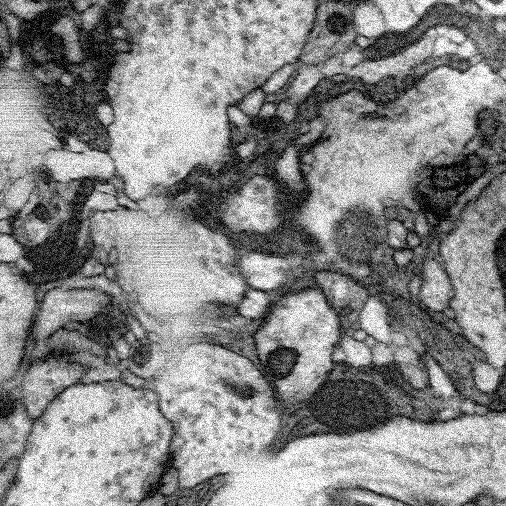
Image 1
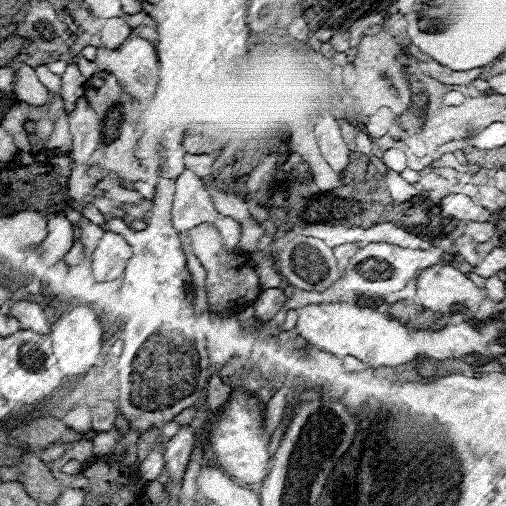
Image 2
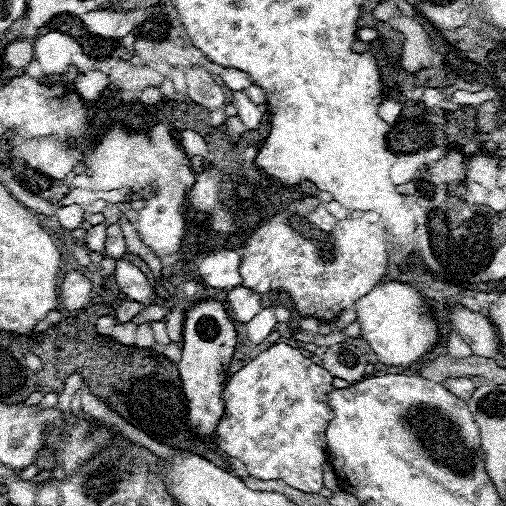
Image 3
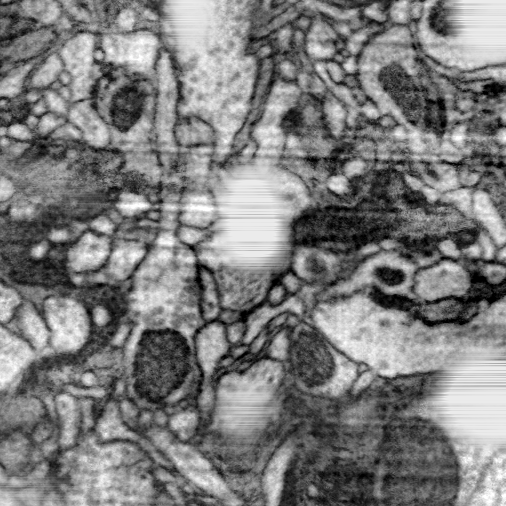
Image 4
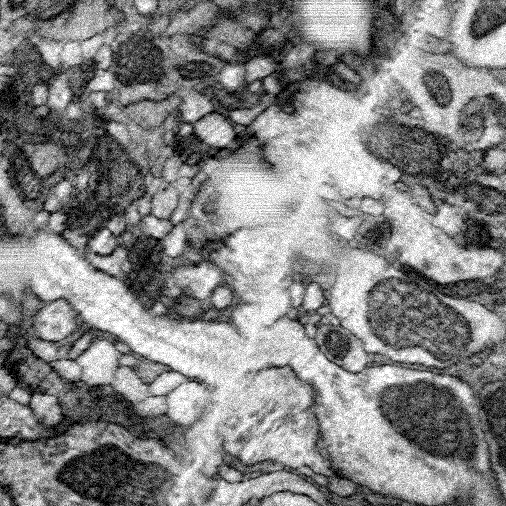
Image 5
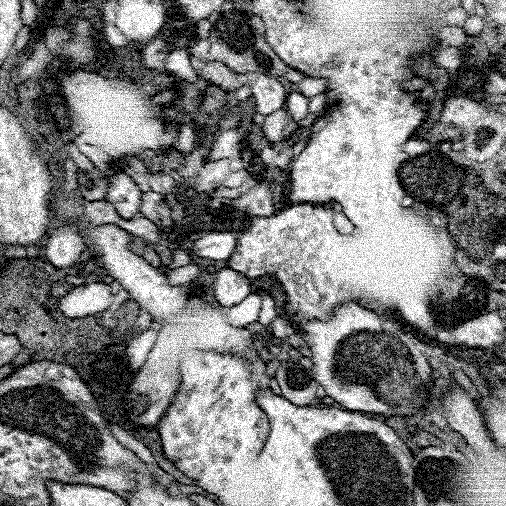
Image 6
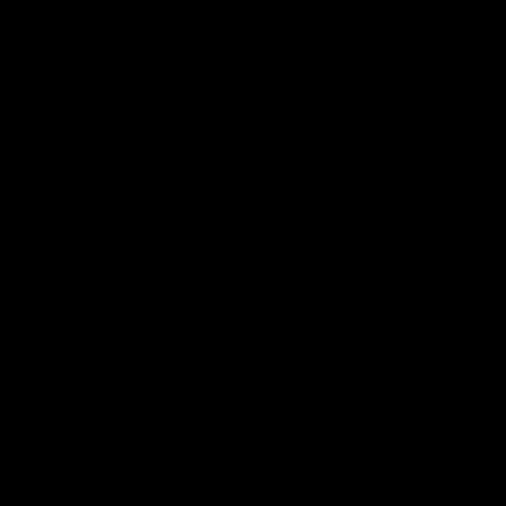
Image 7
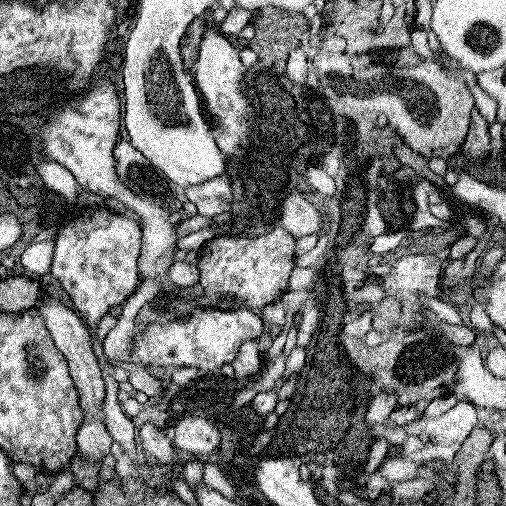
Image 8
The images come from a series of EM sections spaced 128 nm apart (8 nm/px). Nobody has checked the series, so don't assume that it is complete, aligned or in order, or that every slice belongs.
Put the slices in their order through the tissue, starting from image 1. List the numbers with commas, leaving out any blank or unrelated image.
1, 3, 6, 5, 8, 4, 2

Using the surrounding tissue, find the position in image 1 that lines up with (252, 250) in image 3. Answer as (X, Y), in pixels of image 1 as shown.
(246, 253)

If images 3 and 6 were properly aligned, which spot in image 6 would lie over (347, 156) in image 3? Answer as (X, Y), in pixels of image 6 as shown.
(375, 174)

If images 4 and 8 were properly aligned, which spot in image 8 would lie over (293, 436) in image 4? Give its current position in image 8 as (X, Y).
(66, 204)

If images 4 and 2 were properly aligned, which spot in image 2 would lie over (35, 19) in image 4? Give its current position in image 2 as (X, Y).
(28, 16)

